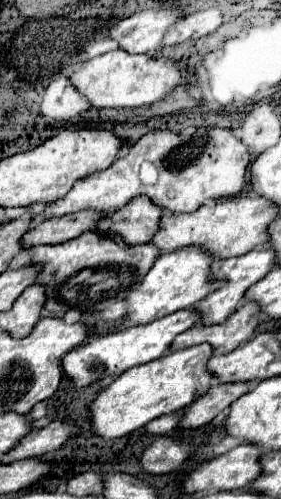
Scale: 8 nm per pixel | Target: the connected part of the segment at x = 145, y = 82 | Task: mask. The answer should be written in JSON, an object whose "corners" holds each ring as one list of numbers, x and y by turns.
{"corners":[[120,49,108,51,100,57,82,63,76,71,70,73,68,79,94,109,152,105,154,101,164,99,182,81,178,63,170,59,152,59,150,55,130,55]]}

